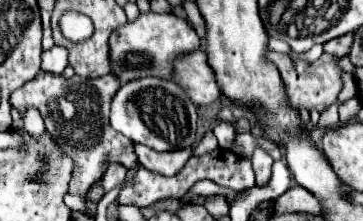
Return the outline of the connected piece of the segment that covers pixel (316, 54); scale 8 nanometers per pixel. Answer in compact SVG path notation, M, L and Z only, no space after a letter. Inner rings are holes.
M317 44L313 48L311 48L309 51L297 54L297 53L291 53L290 57L291 59L303 59L310 63L316 61L316 59L320 58L320 56L324 53L323 45Z

